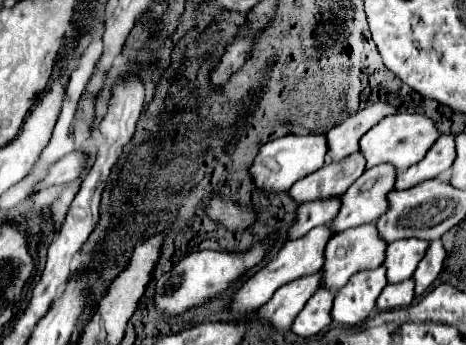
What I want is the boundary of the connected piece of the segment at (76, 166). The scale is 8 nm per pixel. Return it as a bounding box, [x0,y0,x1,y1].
[32,152,90,194]

